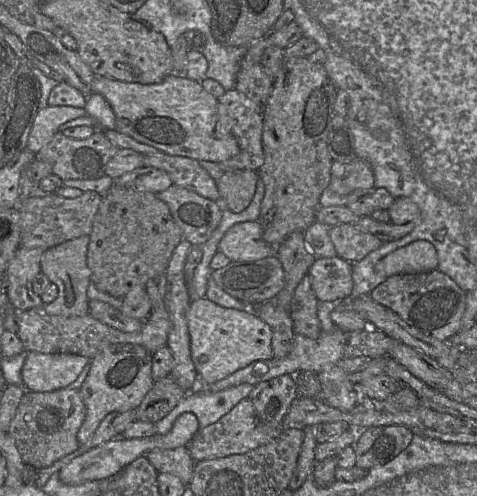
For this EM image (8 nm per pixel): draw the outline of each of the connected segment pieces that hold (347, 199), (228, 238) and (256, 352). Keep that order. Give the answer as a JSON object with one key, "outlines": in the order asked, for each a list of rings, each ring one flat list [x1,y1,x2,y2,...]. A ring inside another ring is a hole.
{"outlines":[[[358,158,350,163,333,161,330,182,320,197,319,208,347,206,374,187,374,172,366,160]],[[258,220,233,225,221,239,218,250,233,262,253,262,275,254,275,248,263,239]],[[193,298,187,313,191,358,198,381,210,385,252,362,273,359,272,331,257,314,215,304,207,298]]]}

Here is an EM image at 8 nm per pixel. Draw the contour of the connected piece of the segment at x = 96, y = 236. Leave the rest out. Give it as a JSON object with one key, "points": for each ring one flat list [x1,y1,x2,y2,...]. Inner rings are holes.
{"points":[[114,184,103,194,89,234,87,266,91,282,98,290,122,299,133,288,145,286,150,278,165,274,172,253,183,238,183,233,173,219,168,205,159,199,157,194]]}

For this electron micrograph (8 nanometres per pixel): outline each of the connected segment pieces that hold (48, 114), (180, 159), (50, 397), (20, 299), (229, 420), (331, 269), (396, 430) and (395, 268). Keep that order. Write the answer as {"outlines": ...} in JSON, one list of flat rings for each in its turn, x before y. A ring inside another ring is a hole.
{"outlines":[[[47,106,39,109,28,137,27,148,36,154,60,131,61,125,85,115,84,108,72,106]],[[166,153,144,154,142,167,154,167,165,171,172,183,216,201,220,198,215,181,196,159]],[[78,389,25,392,11,420,8,433,26,467,38,470,51,466,78,449,80,444,77,433,84,418,85,406]],[[19,246,6,268,7,302,16,311,41,309,45,305,32,289,33,280,41,273,43,252,40,248]],[[249,398,242,399,217,422,199,429,187,445,194,462,224,458,236,454,244,454,255,448,275,440,283,431,282,427,270,427,260,424,254,406]],[[338,256,316,258,308,275,312,290,320,302,337,303,352,297,352,264]],[[401,425,375,426,357,432,353,444,355,451,355,466,370,470,383,465,411,443,413,432]],[[418,240,385,256,376,264,375,271,388,278,396,274,427,272,437,267,435,247,428,241]]]}

